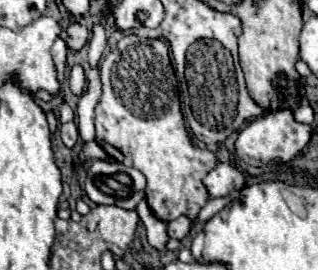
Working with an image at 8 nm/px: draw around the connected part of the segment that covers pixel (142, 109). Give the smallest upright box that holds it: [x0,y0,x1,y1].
[96,34,216,222]

